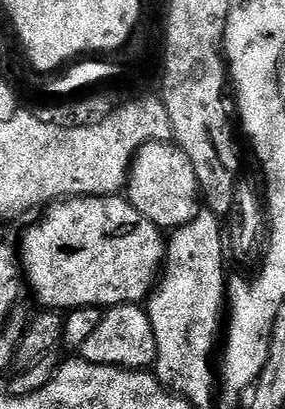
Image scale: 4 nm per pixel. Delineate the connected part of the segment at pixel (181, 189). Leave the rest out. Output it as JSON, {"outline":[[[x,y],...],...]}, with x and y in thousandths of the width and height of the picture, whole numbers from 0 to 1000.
{"outline":[[[604,345],[509,350],[481,367],[453,413],[446,484],[474,511],[488,511],[488,521],[502,521],[502,531],[516,531],[516,540],[568,560],[639,555],[681,535],[712,506],[698,484],[684,403],[656,394],[656,374],[632,369]]]}

